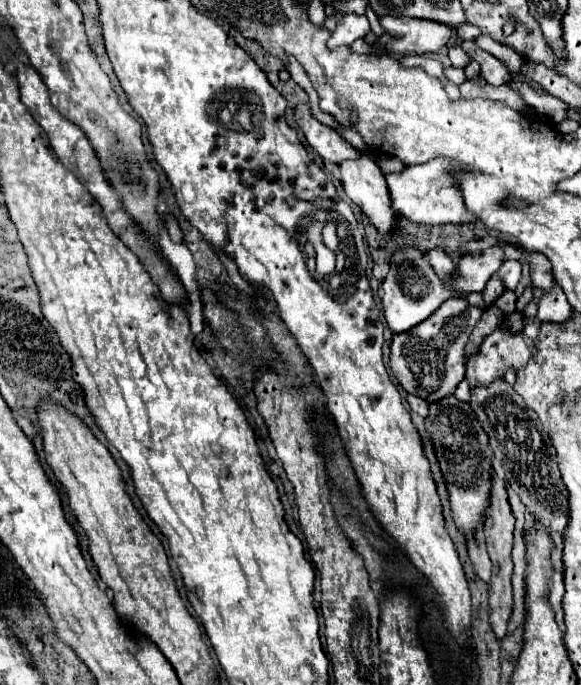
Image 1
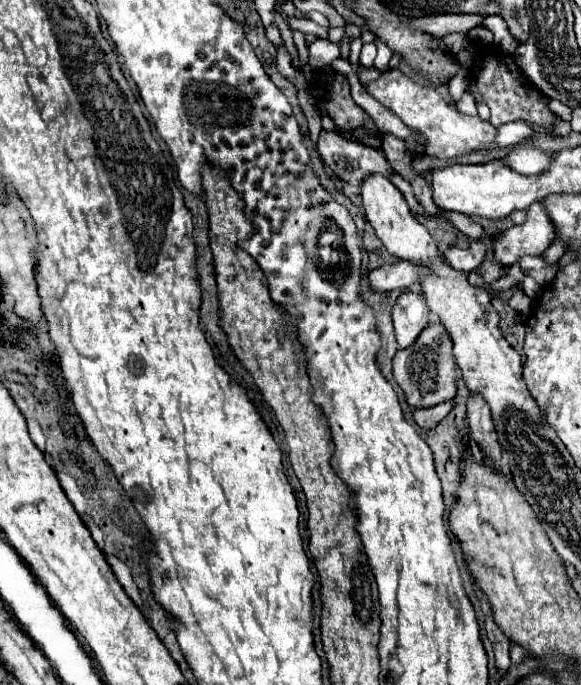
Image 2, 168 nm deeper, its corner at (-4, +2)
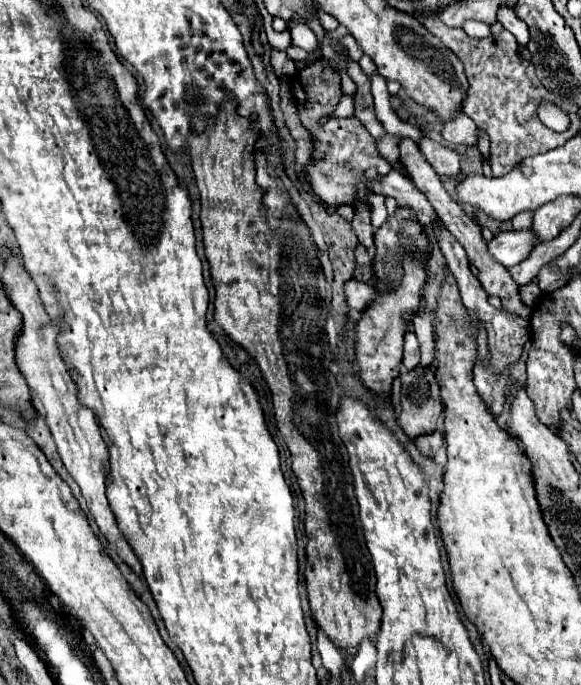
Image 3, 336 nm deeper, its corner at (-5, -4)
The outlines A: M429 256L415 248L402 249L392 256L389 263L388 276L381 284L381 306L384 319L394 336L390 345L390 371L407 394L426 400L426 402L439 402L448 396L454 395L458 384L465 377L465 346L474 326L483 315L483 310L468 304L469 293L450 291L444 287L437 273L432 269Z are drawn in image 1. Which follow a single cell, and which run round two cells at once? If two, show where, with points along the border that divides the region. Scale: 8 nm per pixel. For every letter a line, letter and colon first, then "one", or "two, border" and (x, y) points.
A: two, border (465, 299), (460, 297), (446, 299), (428, 317), (406, 331), (394, 335)

